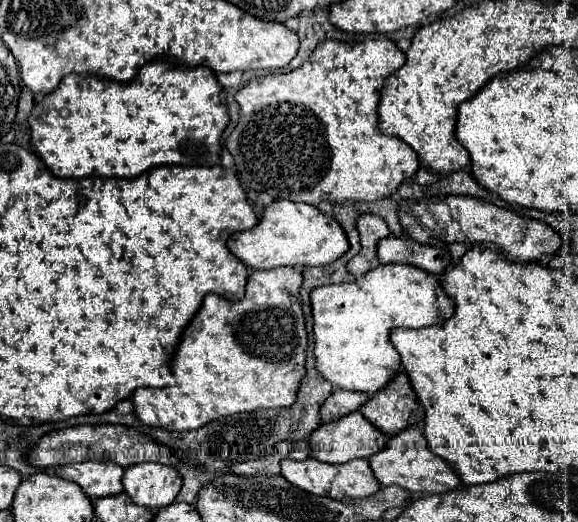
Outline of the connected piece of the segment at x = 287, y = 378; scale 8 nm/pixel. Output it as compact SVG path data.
M279 267L271 271L253 271L247 279L247 293L241 301L233 303L209 293L193 321L183 331L181 343L173 355L171 369L179 377L179 385L169 385L163 389L137 389L133 393L137 417L151 427L191 431L207 425L209 421L243 411L291 407L297 401L297 389L305 377L307 331L299 299L301 285L303 275L299 269Z

